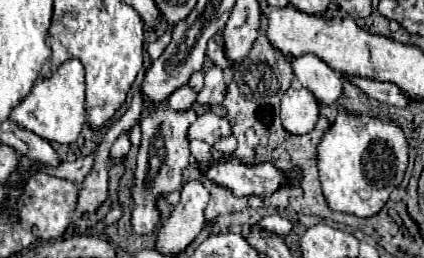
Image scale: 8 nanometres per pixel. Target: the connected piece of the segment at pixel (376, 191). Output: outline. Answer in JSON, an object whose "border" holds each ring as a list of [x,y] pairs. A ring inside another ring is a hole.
{"border":[[[339,111],[335,123],[329,127],[329,131],[323,135],[319,149],[317,149],[317,165],[319,165],[319,179],[323,185],[323,195],[333,211],[351,213],[357,217],[373,217],[377,215],[383,205],[387,203],[391,191],[397,187],[397,183],[403,179],[403,173],[407,169],[407,141],[405,135],[397,125],[391,121],[377,121],[369,115],[345,115]]]}

